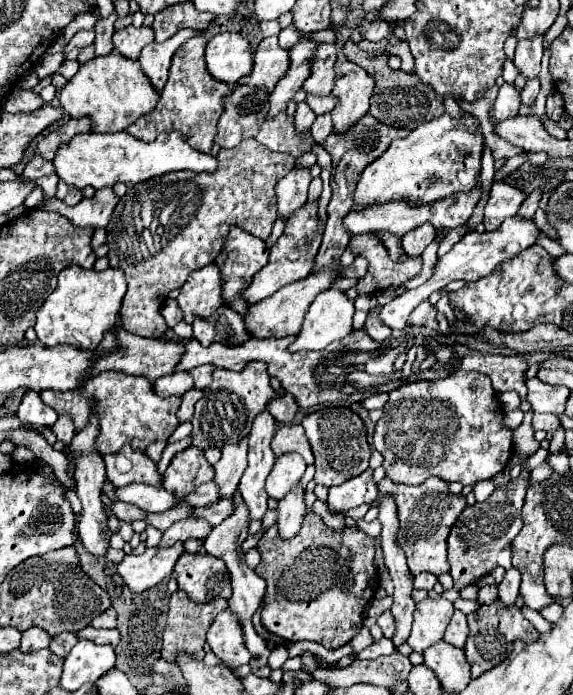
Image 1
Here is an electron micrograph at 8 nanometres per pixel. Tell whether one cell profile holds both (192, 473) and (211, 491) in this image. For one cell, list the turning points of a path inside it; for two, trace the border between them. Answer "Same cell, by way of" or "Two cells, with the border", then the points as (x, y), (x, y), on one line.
Two cells, with the border (184, 502), (184, 500), (187, 498), (187, 495), (194, 493), (196, 490), (198, 490), (198, 488), (201, 485), (204, 485), (205, 483), (212, 481)

